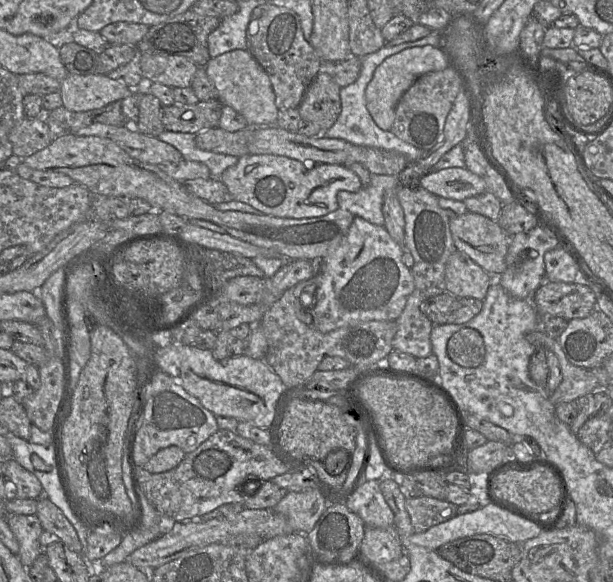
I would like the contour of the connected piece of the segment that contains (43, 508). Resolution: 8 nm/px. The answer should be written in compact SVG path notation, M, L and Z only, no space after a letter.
M46 497L37 499L36 516L44 531L56 535L71 551L80 553L82 546L78 535L62 511Z

